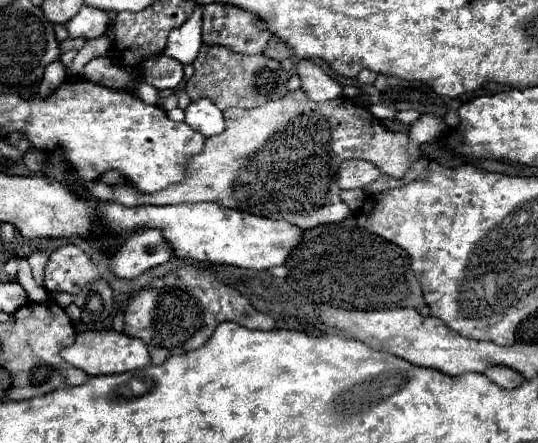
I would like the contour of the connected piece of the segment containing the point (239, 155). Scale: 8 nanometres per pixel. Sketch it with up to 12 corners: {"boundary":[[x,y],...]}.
{"boundary":[[348,97],[226,109],[184,181],[138,205],[218,203],[340,223],[346,159],[402,179],[408,135]]}

